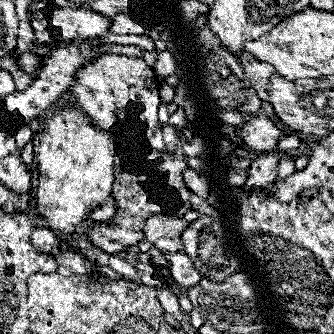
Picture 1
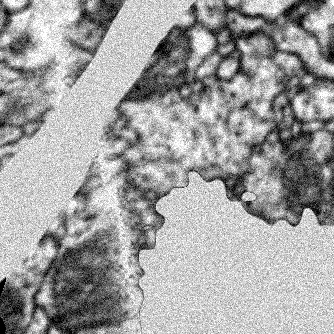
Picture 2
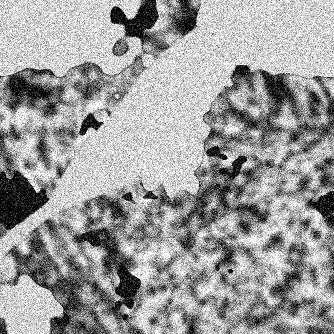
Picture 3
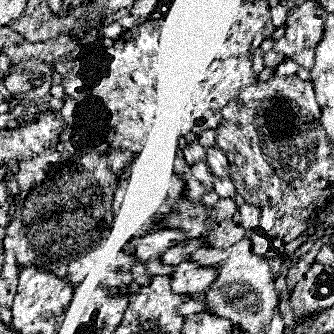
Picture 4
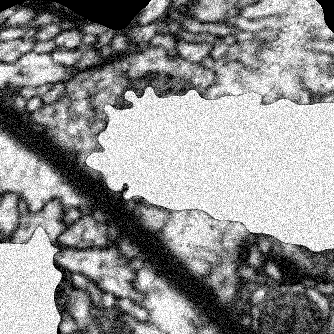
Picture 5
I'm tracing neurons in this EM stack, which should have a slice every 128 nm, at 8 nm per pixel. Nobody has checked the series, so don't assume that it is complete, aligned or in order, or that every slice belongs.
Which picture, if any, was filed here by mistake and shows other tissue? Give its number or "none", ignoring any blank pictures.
3

